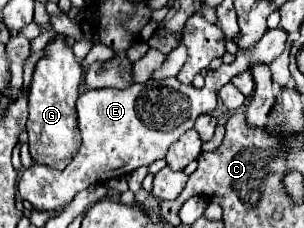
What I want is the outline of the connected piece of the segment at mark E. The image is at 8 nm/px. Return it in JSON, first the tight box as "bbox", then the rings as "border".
{"bbox":[18,28,288,212],"border":[[[274,28],[268,30],[252,48],[238,48],[236,60],[232,64],[222,64],[218,70],[208,70],[204,88],[182,84],[176,78],[164,78],[132,84],[124,90],[80,90],[76,110],[82,146],[78,154],[62,172],[46,166],[32,166],[24,170],[18,182],[22,200],[28,200],[36,212],[62,210],[80,190],[104,184],[110,178],[126,176],[140,166],[150,166],[152,162],[164,158],[170,144],[188,132],[198,116],[214,112],[218,90],[224,84],[228,84],[240,72],[250,72],[256,64],[274,62],[284,52],[286,38],[288,34],[284,30]]]}

